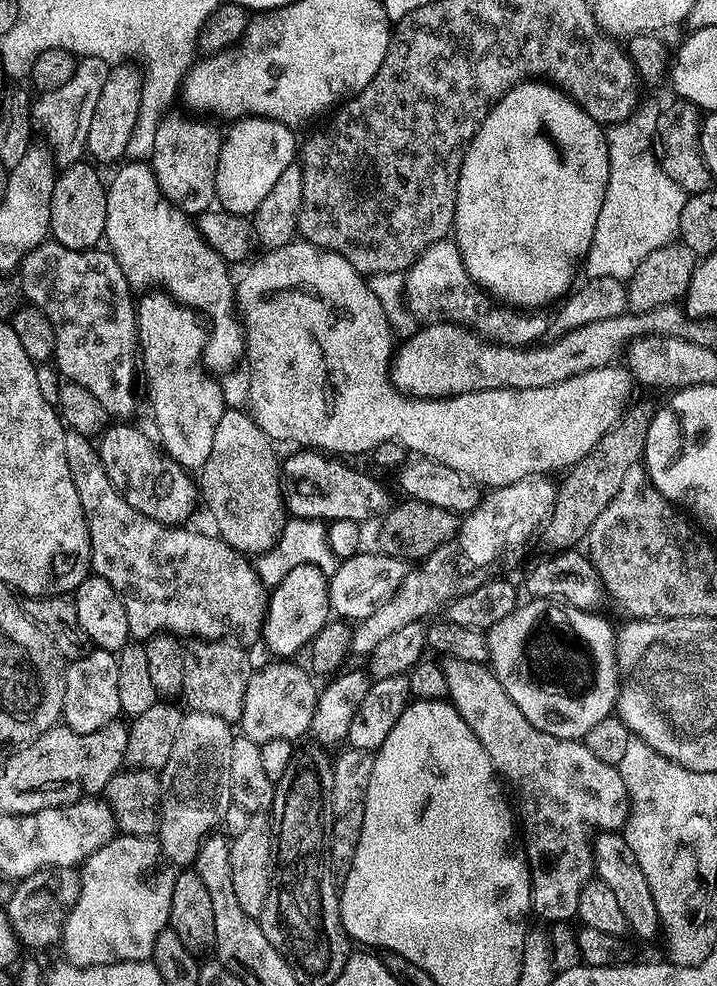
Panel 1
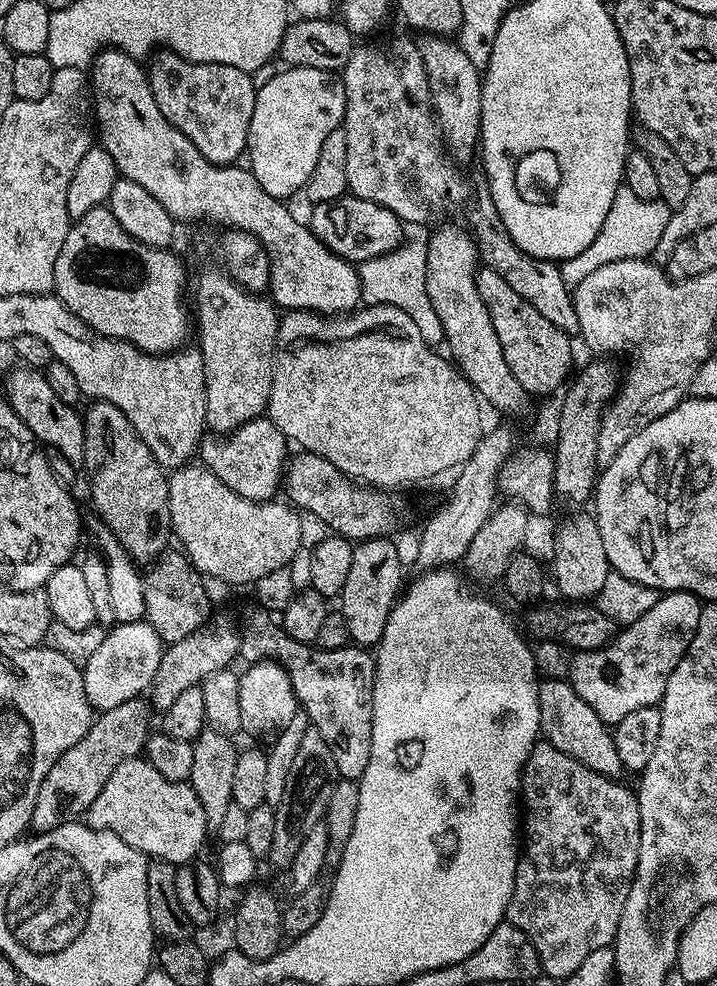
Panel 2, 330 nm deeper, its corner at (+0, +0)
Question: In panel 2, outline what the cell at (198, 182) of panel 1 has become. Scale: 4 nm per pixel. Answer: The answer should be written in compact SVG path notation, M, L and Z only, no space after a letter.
M161 51L155 57L152 65L147 65L148 85L154 94L154 102L158 102L158 110L171 122L172 125L194 146L198 148L198 154L206 158L211 164L223 164L232 166L236 160L245 155L248 147L248 131L250 130L250 118L254 118L254 102L256 101L257 85L252 84L253 77L249 73L238 70L234 66L225 64L195 64L192 60L183 60L174 52Z

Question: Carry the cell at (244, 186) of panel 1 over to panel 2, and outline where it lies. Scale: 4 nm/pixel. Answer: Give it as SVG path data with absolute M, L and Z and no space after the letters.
M288 66L283 70L257 87L246 149L258 186L277 198L289 198L305 187L318 166L323 143L331 131L343 125L346 110L344 82L339 75L323 68Z

